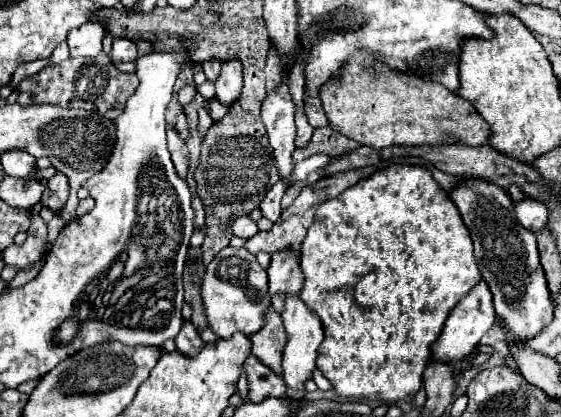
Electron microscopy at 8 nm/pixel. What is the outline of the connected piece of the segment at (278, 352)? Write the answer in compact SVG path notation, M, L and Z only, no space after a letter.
M272 306L266 310L262 328L254 336L250 336L250 340L252 340L252 354L270 368L274 368L276 374L282 374L280 362L282 362L282 348L286 344L286 332L282 318Z

